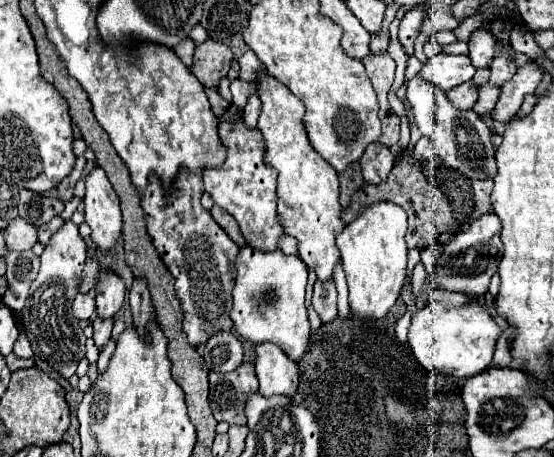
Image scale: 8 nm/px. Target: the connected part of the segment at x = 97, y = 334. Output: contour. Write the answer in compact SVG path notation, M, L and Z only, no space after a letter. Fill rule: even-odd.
M97 318L97 320L93 320L93 342L95 342L95 346L99 348L99 350L103 350L105 348L105 344L109 342L109 338L111 338L111 328L113 328L113 322L111 320L101 320L101 318Z

